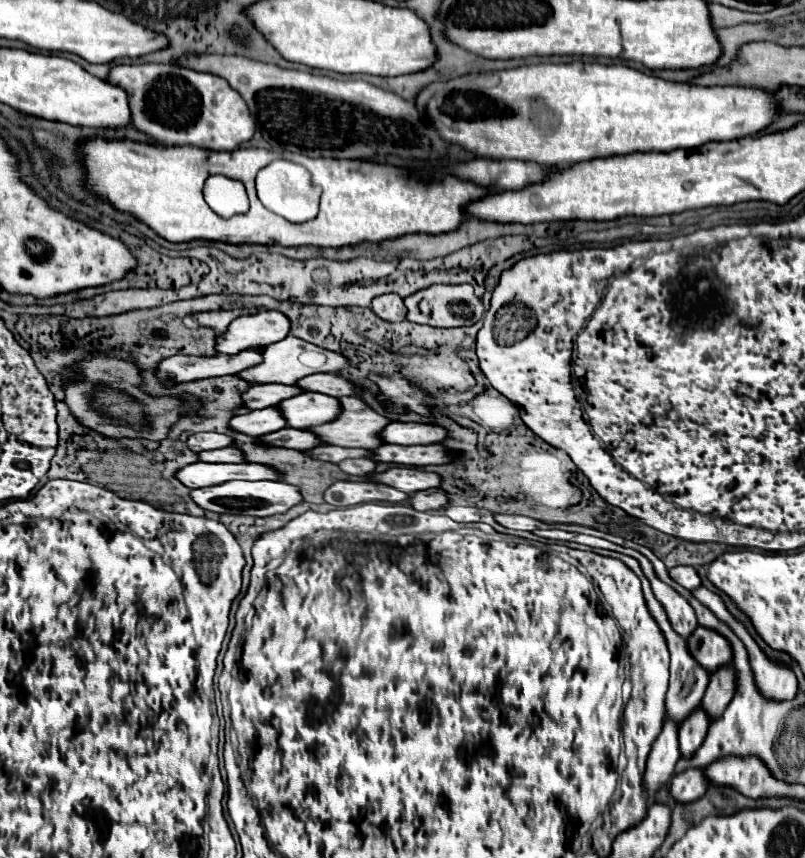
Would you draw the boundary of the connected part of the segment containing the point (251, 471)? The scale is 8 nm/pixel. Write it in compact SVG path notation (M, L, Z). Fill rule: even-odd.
M193 462L181 470L177 470L175 478L183 482L187 488L203 488L215 486L229 480L277 480L279 474L273 468L263 464L205 464Z

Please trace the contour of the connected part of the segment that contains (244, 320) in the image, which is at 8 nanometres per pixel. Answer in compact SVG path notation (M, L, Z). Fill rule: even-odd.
M263 310L235 318L223 334L215 338L219 354L235 356L243 350L261 350L283 340L289 334L289 320L277 310Z

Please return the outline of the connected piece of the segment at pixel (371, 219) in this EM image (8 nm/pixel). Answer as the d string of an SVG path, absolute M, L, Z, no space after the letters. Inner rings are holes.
M95 138L79 146L83 154L83 162L87 168L87 180L95 194L109 200L117 210L129 212L143 220L149 228L153 228L161 238L169 242L189 242L195 238L201 240L221 240L229 244L281 244L281 246L317 246L317 248L343 248L357 246L363 242L385 242L395 240L407 234L445 234L457 230L467 218L467 206L475 200L481 200L485 194L491 194L487 188L477 188L469 180L455 180L455 176L447 176L447 180L439 180L439 184L423 184L423 180L415 180L415 176L403 176L403 168L393 164L379 164L371 160L341 160L341 158L309 158L305 154L290 152L291 162L309 170L311 180L322 188L321 210L319 216L303 222L291 224L289 220L277 216L267 210L255 192L255 174L275 160L275 152L261 148L237 148L231 152L215 152L203 150L195 146L153 146L131 140L103 140ZM213 174L223 174L233 180L239 180L247 188L249 196L249 212L233 218L221 218L215 214L205 198L203 186L205 180Z

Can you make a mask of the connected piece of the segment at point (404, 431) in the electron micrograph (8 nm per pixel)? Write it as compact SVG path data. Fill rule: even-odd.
M391 422L381 432L381 442L387 444L435 444L437 440L443 440L447 432L441 426L435 424L403 424L403 422Z

